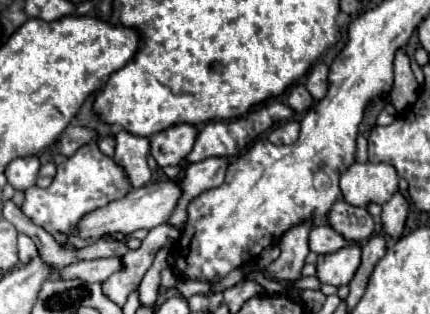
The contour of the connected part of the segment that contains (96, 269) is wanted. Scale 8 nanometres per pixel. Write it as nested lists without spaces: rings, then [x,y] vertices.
[[[97,258],[97,260],[79,260],[59,270],[61,280],[79,278],[85,282],[101,282],[107,280],[117,268],[121,268],[119,258]]]

